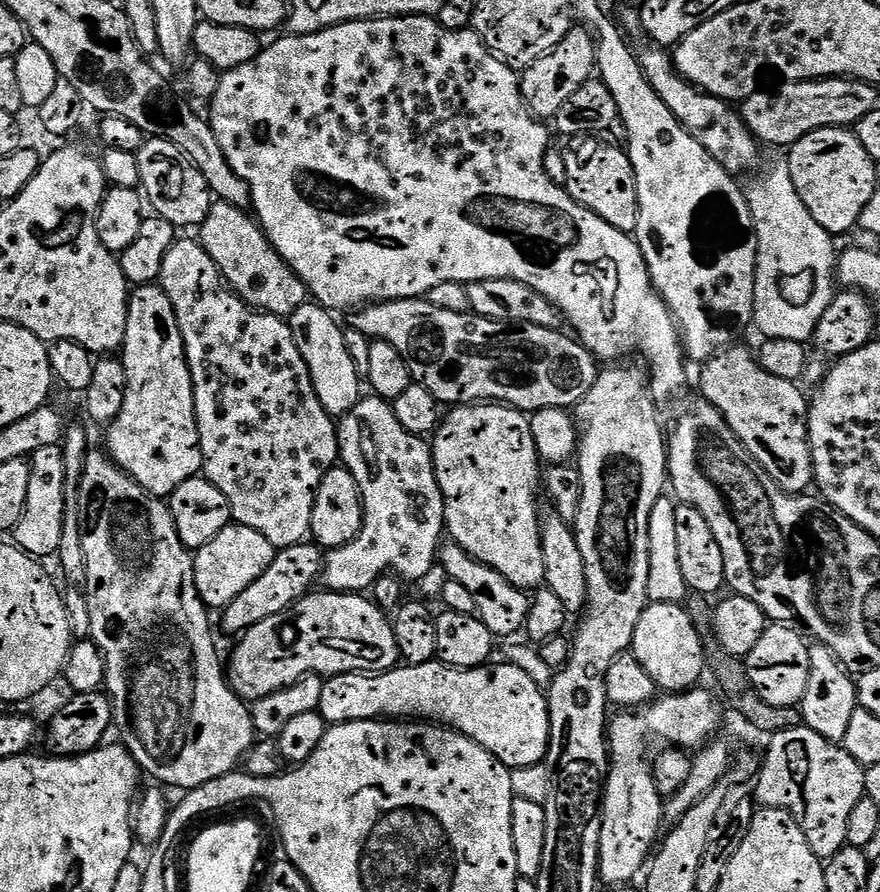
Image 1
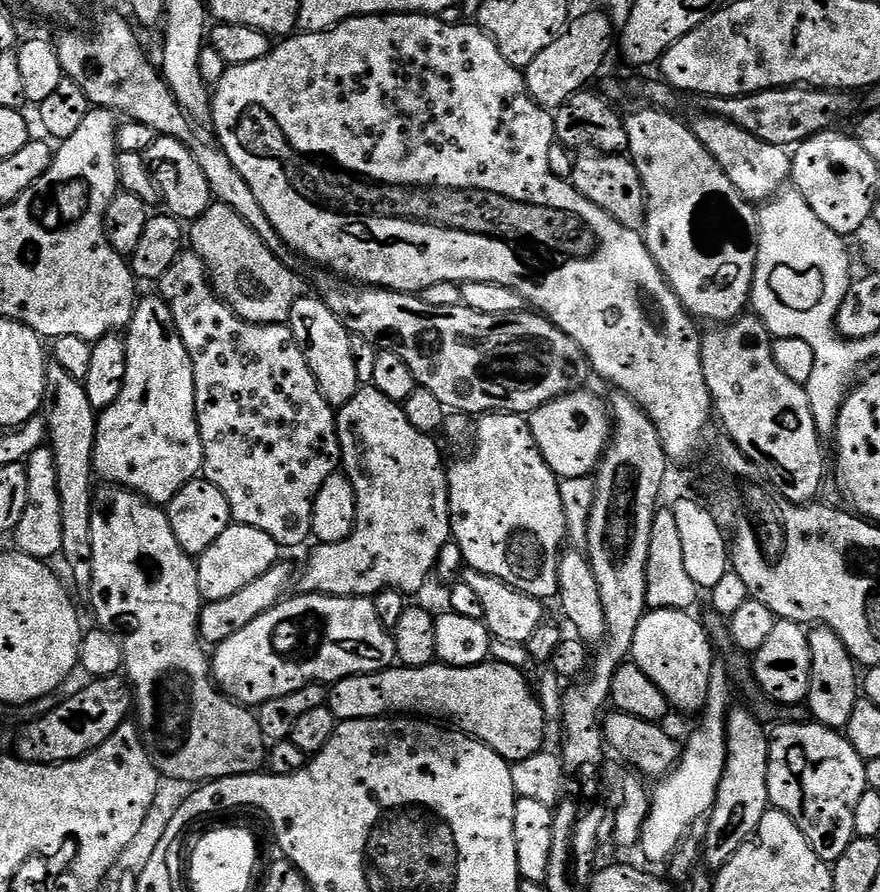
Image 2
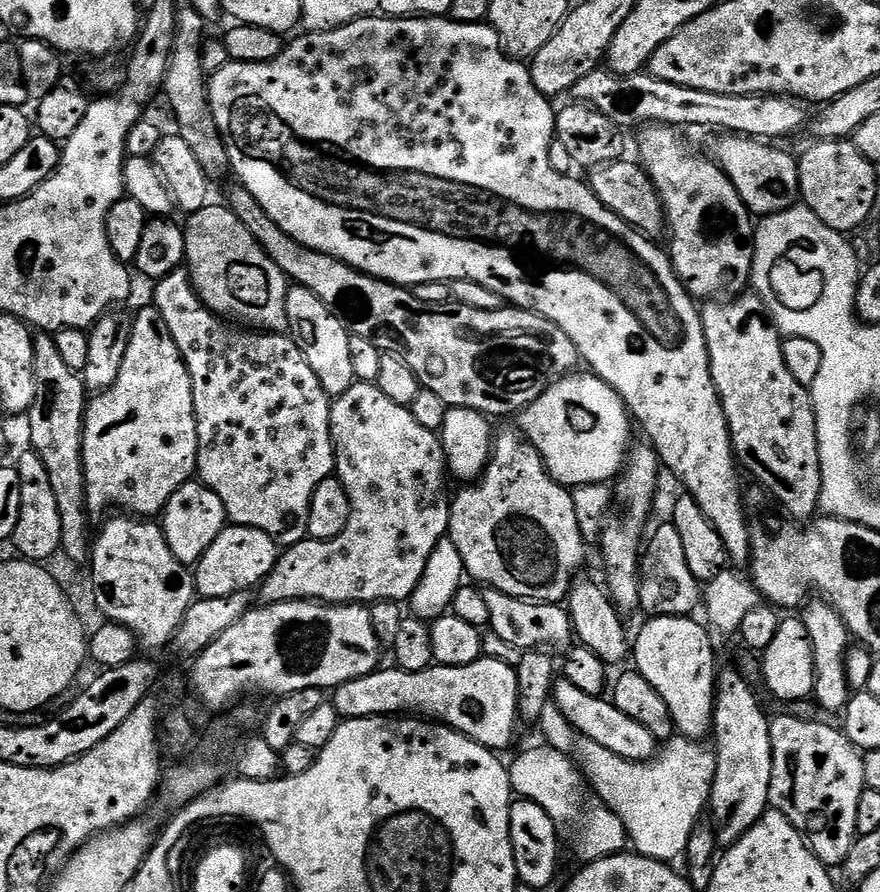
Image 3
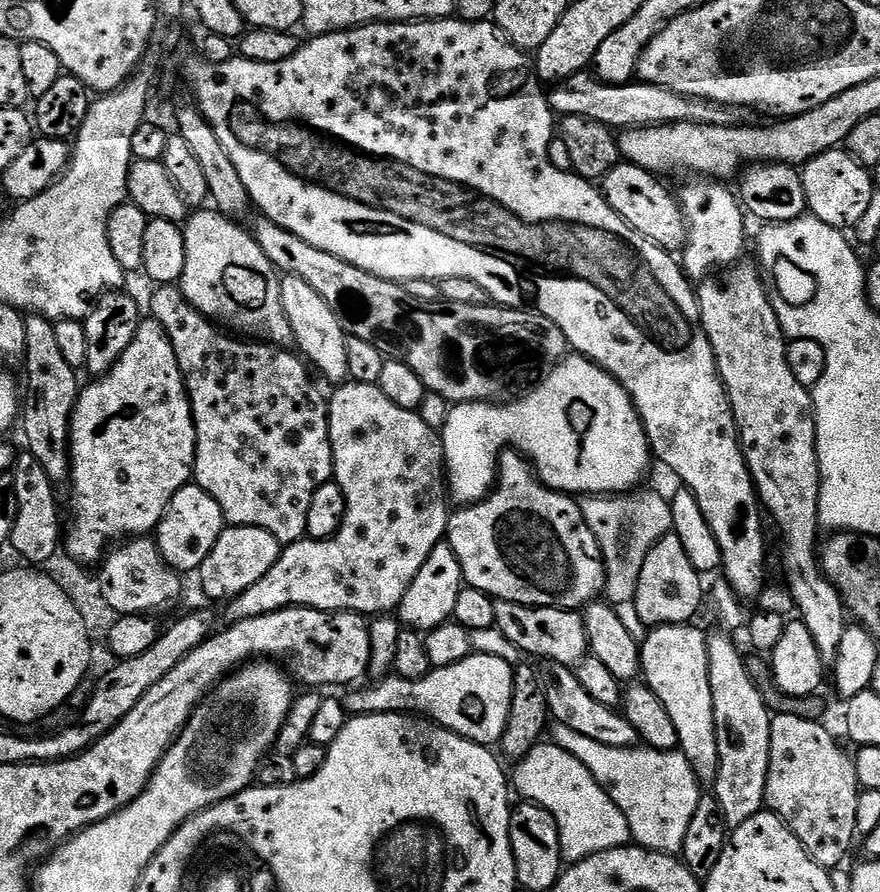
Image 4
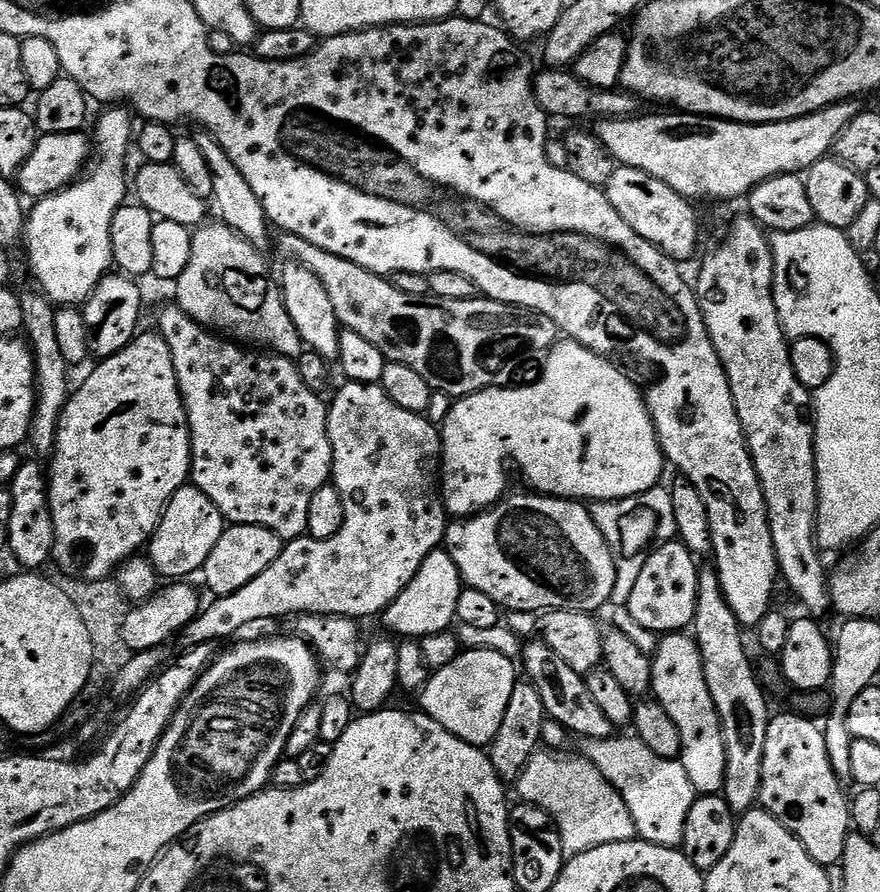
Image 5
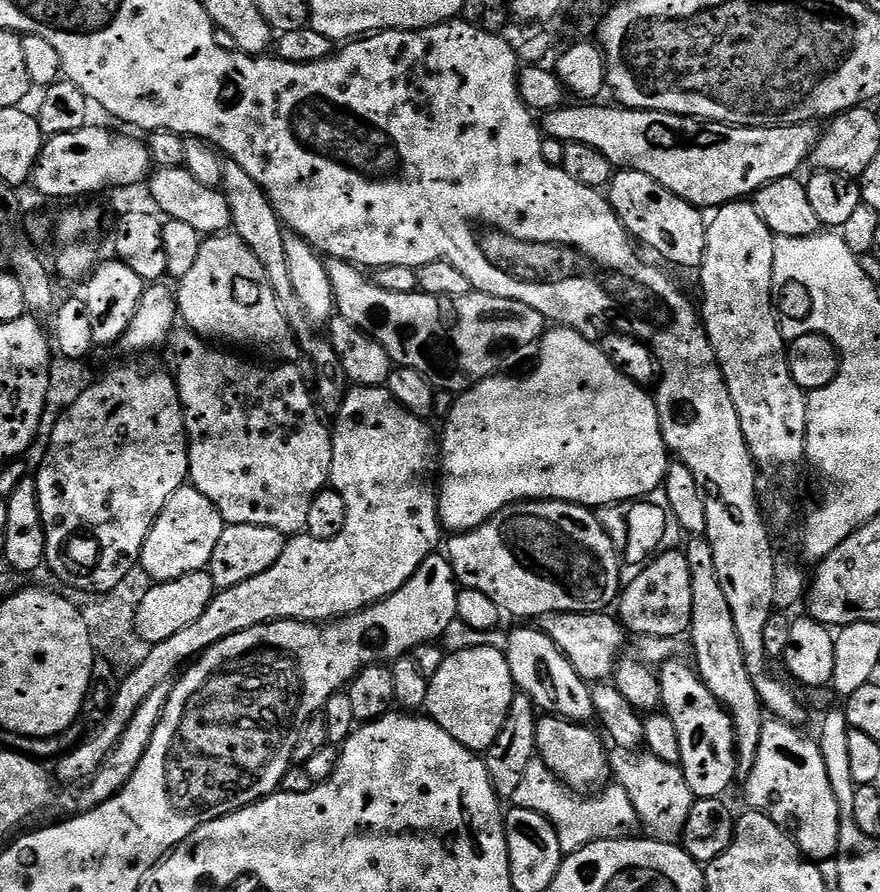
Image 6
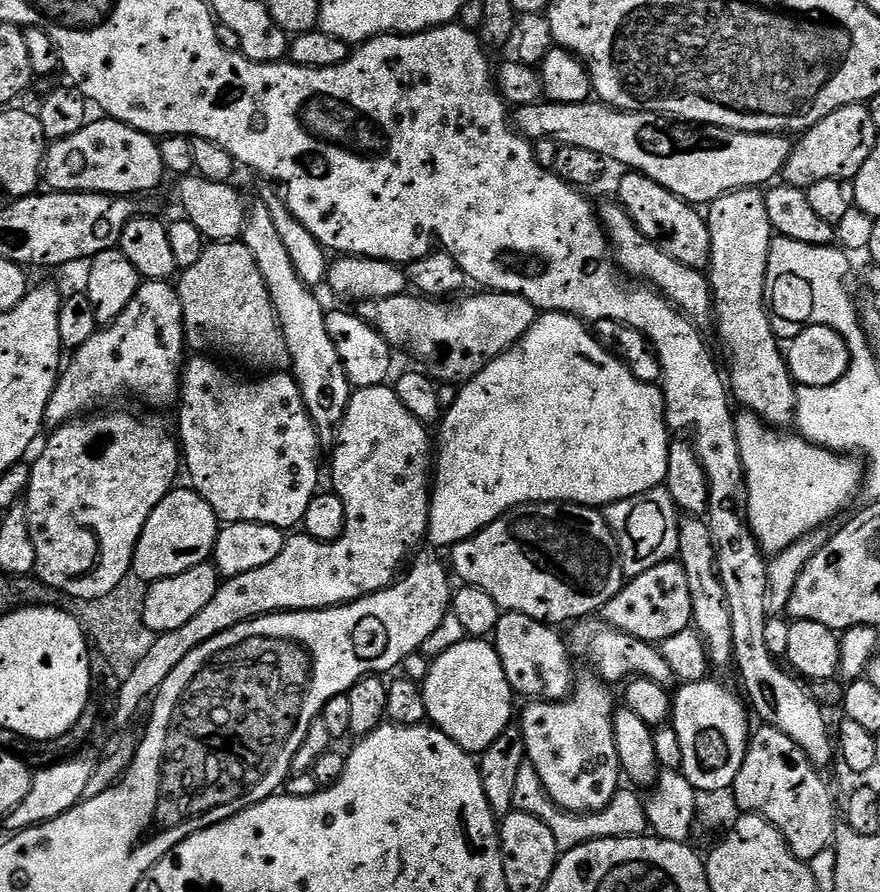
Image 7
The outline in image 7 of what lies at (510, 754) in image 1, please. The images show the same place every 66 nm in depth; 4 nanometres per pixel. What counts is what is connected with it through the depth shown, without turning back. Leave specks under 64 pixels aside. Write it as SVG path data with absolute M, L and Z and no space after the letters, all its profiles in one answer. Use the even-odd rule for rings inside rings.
M466 638L458 646L446 650L446 654L435 657L431 661L431 666L430 674L422 685L428 720L440 731L445 732L458 746L462 746L462 750L483 754L495 742L498 734L505 732L514 720L514 693L506 682L506 674L502 670L502 662L495 647L484 638Z

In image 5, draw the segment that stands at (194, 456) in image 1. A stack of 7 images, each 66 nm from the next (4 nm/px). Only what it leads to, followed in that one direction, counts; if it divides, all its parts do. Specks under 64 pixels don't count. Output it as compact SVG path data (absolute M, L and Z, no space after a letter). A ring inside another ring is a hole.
M141 331L136 339L130 341L122 351L99 361L95 366L97 368L81 382L80 389L77 392L75 389L68 397L58 422L56 449L50 457L52 465L49 463L46 468L48 505L52 511L52 525L54 526L52 560L60 567L59 571L63 575L72 576L75 580L107 580L125 560L137 555L151 541L170 498L179 488L189 483L192 470L192 439L188 433L188 415L184 409L184 399L180 396L178 378L174 374L174 358L170 358L170 346L166 346L159 331Z

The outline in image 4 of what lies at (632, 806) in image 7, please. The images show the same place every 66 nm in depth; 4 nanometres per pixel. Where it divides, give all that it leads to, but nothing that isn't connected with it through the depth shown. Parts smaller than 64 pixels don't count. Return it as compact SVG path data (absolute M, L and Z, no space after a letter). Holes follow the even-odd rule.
M553 742L536 744L530 754L515 761L510 772L510 784L521 801L536 804L554 818L560 835L560 855L569 865L588 856L627 848L633 843L626 815L615 805L610 794L599 785L590 770L573 754Z

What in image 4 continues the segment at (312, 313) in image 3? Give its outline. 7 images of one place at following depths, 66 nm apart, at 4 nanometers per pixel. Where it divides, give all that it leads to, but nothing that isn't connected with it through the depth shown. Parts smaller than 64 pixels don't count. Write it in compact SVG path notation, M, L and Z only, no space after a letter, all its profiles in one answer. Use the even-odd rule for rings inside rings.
M291 274L281 279L280 289L282 290L282 310L286 318L290 318L290 330L299 355L313 369L316 367L326 379L336 380L335 382L347 381L346 342L348 336L342 330L338 318L334 318L334 310L326 306L326 298L318 298L314 286L302 282L302 278Z

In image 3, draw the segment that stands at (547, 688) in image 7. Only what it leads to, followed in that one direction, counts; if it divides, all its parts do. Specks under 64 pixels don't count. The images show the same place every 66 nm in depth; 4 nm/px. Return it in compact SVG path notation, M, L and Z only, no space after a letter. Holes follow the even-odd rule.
M560 678L553 683L550 700L565 716L566 722L575 728L585 741L598 743L603 749L610 750L611 753L628 760L642 761L656 756L658 742L654 738L654 734L650 734L650 730L646 730L646 726L634 722L634 718L622 714L622 710L618 710L618 706L605 702L601 697L591 696L578 690L578 686L574 686L569 680Z

